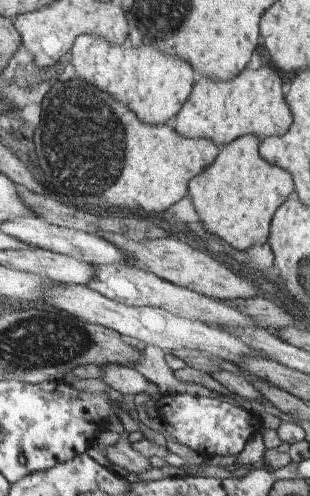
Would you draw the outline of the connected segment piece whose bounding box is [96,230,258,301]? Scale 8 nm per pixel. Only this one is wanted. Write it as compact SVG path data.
M104 230L96 234L109 243L116 245L120 252L123 252L125 262L128 265L145 270L146 272L150 271L176 286L196 291L198 294L212 297L213 299L226 301L258 296L257 290L254 289L250 282L241 280L225 265L211 258L210 254L207 254L205 251L195 250L180 240L174 240L174 238L165 236L159 239L135 241L124 236L124 234L118 235Z

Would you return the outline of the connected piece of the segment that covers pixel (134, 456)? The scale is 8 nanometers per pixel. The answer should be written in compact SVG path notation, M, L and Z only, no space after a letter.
M121 435L115 444L104 446L103 449L111 464L125 468L132 474L140 474L152 467L149 458L132 448L127 435Z

